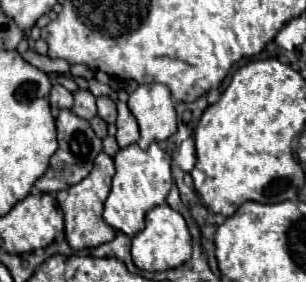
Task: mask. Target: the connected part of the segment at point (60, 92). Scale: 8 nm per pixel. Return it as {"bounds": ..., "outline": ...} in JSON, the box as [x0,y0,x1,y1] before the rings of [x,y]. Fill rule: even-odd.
{"bounds":[49,85,73,111],"outline":[[[53,85],[51,93],[49,93],[49,101],[51,101],[51,107],[55,111],[59,111],[59,109],[71,109],[73,95],[63,85]]]}

